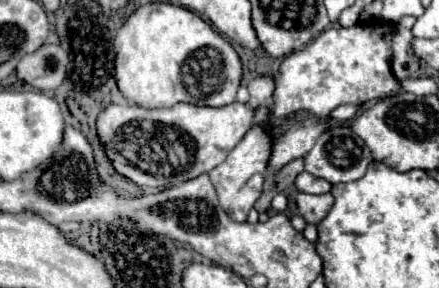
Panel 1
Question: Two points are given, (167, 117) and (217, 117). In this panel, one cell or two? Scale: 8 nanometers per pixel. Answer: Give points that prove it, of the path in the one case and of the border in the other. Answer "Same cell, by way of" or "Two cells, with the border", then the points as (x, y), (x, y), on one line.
Same cell, by way of (192, 123)

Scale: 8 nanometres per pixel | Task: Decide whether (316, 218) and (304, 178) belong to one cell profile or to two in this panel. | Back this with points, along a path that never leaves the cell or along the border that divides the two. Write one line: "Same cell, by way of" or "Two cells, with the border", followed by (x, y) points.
Two cells, with the border (294, 188), (298, 190), (298, 192), (305, 192), (306, 194), (315, 195), (331, 192)

